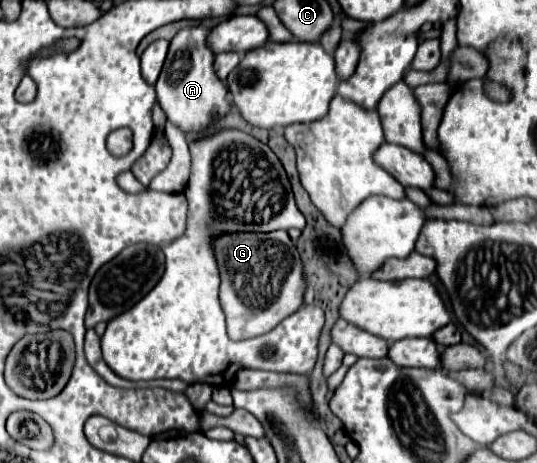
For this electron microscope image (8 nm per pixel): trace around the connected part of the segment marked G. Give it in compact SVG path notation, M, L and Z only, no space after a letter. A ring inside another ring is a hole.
M288 232L220 234L212 242L212 250L220 270L220 304L226 314L230 340L246 340L266 334L302 306L302 262Z

